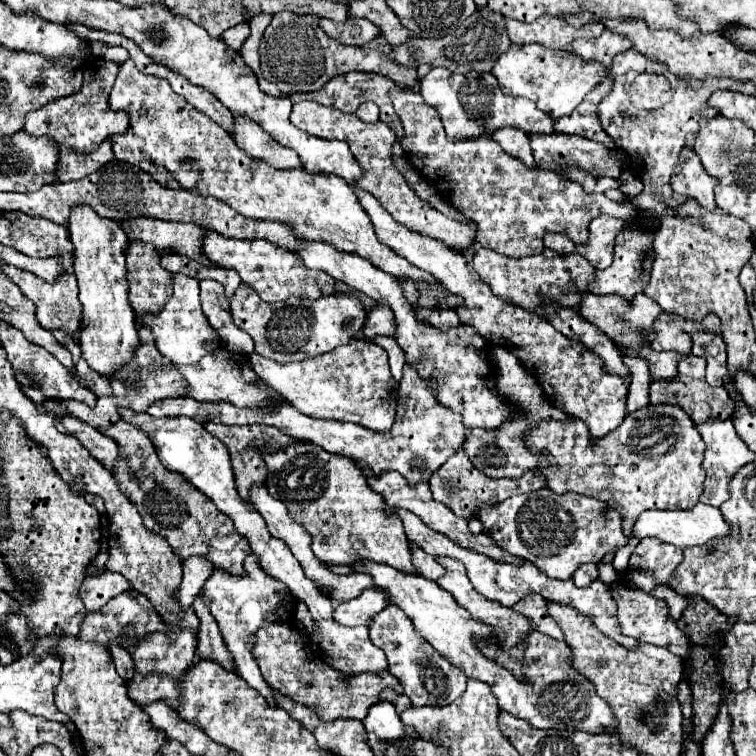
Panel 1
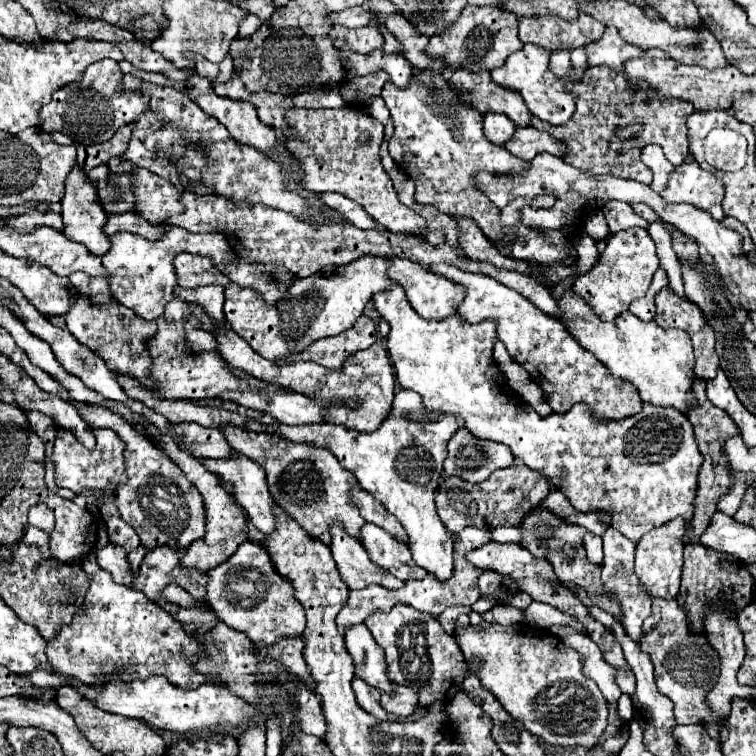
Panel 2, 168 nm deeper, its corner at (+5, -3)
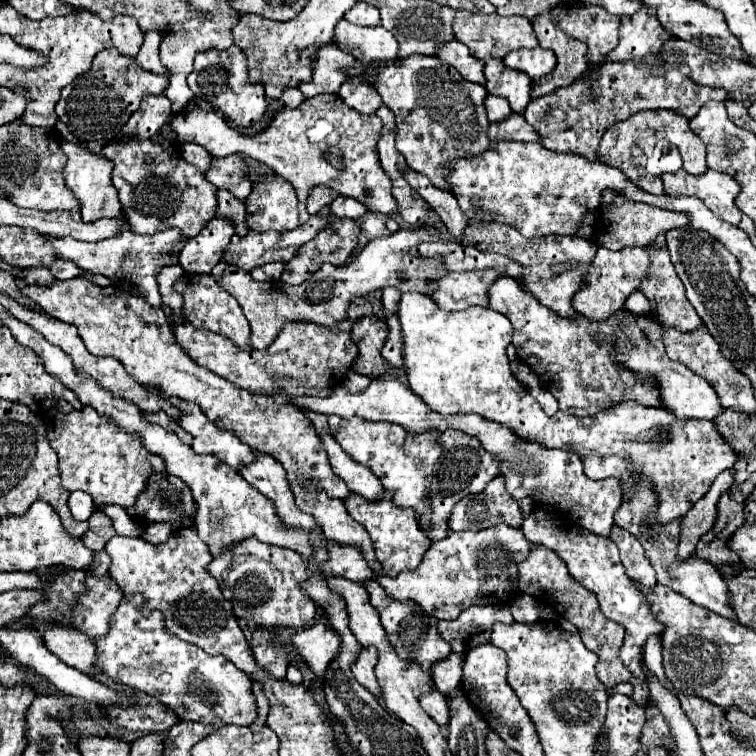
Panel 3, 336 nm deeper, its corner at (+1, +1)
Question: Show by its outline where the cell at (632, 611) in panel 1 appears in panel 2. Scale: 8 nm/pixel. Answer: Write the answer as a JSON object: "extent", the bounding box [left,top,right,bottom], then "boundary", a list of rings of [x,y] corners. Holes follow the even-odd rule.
{"extent":[640,600,720,724],"boundary":[[[652,600],[652,614],[644,620],[644,634],[640,638],[642,652],[650,654],[654,662],[654,676],[658,692],[674,702],[674,718],[678,724],[706,724],[714,720],[706,704],[708,690],[718,680],[720,658],[708,644],[704,634],[692,634],[686,622],[686,612],[676,600]]]}

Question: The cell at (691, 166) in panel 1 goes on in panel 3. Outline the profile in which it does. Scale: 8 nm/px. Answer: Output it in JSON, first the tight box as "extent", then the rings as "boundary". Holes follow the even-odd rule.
{"extent":[664,170,742,226],"boundary":[[[684,170],[664,174],[664,188],[670,196],[698,196],[720,220],[738,226],[742,212],[734,200],[740,194],[740,184],[728,174],[708,170],[702,176],[692,176]]]}

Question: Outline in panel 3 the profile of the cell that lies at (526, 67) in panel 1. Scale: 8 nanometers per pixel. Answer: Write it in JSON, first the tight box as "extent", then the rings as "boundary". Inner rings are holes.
{"extent":[504,46,556,80],"boundary":[[[542,46],[532,48],[532,50],[520,48],[520,50],[510,52],[510,54],[504,58],[504,64],[506,64],[508,68],[526,72],[532,80],[538,80],[538,78],[542,78],[542,76],[546,76],[548,72],[554,70],[554,66],[556,66],[556,56],[554,56],[552,50],[546,50],[546,48],[542,48]]]}

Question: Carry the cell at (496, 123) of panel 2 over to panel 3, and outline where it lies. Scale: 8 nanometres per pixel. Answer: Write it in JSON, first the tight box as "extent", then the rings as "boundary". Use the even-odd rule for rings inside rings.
{"extent":[484,94,512,122],"boundary":[[[488,94],[484,98],[484,108],[486,108],[486,116],[490,122],[500,122],[512,114],[508,100],[504,100],[500,96],[492,96],[492,94]]]}

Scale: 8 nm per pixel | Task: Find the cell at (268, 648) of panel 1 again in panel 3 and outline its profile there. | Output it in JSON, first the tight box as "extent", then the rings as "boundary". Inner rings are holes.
{"extent":[420,690,450,726],"boundary":[[[432,690],[428,696],[422,696],[420,698],[420,704],[422,708],[432,716],[432,720],[440,726],[446,726],[450,722],[450,708],[448,708],[448,702],[446,698],[438,692],[438,690]]]}

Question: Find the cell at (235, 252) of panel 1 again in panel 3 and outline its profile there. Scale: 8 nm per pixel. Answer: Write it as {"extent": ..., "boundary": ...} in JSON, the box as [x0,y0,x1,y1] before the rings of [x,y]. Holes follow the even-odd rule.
{"extent":[52,228,186,306],"boundary":[[[178,228],[156,232],[152,236],[140,236],[130,230],[124,230],[112,238],[106,238],[106,240],[94,242],[94,244],[80,242],[80,240],[68,238],[68,236],[52,240],[52,246],[56,248],[60,258],[72,260],[80,268],[84,268],[92,274],[102,274],[102,276],[110,278],[112,286],[128,290],[130,294],[142,296],[152,306],[162,306],[156,274],[162,270],[162,266],[179,262],[180,248],[184,248],[184,244],[186,244],[186,238],[178,232]]]}

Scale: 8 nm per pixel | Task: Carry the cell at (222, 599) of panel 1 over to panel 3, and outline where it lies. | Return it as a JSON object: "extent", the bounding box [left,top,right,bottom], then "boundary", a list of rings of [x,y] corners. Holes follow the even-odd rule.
{"extent":[208,540,316,628],"boundary":[[[244,540],[236,548],[228,548],[224,556],[208,564],[208,572],[218,580],[226,600],[234,604],[236,618],[246,620],[256,628],[302,628],[316,616],[316,604],[300,592],[300,580],[308,576],[308,566],[302,556],[288,548],[262,544],[260,540]]]}

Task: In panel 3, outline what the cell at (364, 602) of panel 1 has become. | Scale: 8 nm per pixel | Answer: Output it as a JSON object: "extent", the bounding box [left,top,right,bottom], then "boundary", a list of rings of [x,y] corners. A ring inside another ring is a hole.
{"extent":[376,524,532,620],"boundary":[[[498,524],[498,526],[492,526],[492,528],[480,530],[480,532],[450,532],[446,540],[434,542],[434,544],[428,548],[428,552],[424,554],[424,560],[420,562],[420,568],[418,568],[416,572],[400,572],[396,578],[376,578],[376,582],[378,582],[392,598],[396,598],[396,600],[414,600],[416,604],[420,604],[420,606],[424,608],[424,612],[436,616],[438,620],[456,620],[456,618],[458,618],[466,608],[470,608],[470,606],[506,606],[506,604],[510,604],[510,602],[520,594],[520,590],[516,588],[516,584],[518,584],[518,564],[520,564],[520,560],[526,560],[526,558],[528,558],[530,548],[532,548],[532,544],[524,538],[524,534],[520,532],[520,528],[512,528],[512,526],[508,526],[508,524]]]}

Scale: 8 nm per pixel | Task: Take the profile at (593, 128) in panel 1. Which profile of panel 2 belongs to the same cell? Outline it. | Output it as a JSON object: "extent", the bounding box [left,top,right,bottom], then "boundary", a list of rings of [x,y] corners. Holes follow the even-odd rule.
{"extent":[532,66,694,184],"boundary":[[[606,66],[590,68],[582,80],[568,86],[576,98],[574,116],[560,126],[552,126],[542,122],[540,118],[532,118],[532,126],[552,134],[568,146],[568,156],[564,160],[578,170],[592,174],[612,174],[618,178],[630,178],[644,184],[652,182],[652,172],[640,160],[640,150],[648,142],[660,144],[666,158],[678,166],[688,156],[688,140],[686,140],[686,118],[694,112],[692,104],[686,100],[666,100],[658,98],[652,92],[632,92],[624,72],[614,72]],[[640,124],[642,134],[630,138],[628,142],[618,140],[616,130]]]}

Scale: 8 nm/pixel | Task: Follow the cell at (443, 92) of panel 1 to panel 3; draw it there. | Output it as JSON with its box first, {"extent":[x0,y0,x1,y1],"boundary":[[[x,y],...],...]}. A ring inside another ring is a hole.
{"extent":[484,60,532,114],"boundary":[[[488,60],[484,72],[488,78],[486,90],[494,96],[506,98],[510,102],[510,108],[522,114],[530,102],[532,80],[528,80],[524,72],[514,72],[512,68],[504,68],[502,60]]]}

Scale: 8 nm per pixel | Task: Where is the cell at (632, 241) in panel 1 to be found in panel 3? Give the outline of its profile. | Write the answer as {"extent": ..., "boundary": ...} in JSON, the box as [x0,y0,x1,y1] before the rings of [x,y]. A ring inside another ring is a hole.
{"extent":[572,248,650,322],"boundary":[[[598,248],[594,262],[590,264],[588,272],[582,276],[580,290],[574,294],[574,300],[572,300],[574,310],[588,316],[594,322],[606,320],[616,310],[622,310],[626,298],[640,288],[642,278],[646,276],[648,264],[650,260],[648,260],[646,248],[624,248],[618,252],[612,252],[608,248]]]}

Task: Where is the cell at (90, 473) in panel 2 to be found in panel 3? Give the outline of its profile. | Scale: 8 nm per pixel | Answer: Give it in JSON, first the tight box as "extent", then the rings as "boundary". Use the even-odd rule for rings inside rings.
{"extent":[46,402,166,508],"boundary":[[[58,402],[46,422],[50,448],[58,454],[62,486],[68,492],[82,490],[92,496],[96,508],[116,504],[128,508],[136,504],[138,494],[144,492],[152,472],[166,472],[164,458],[148,452],[138,436],[124,432],[114,420],[100,416],[90,406],[82,410],[72,408],[68,402]]]}

